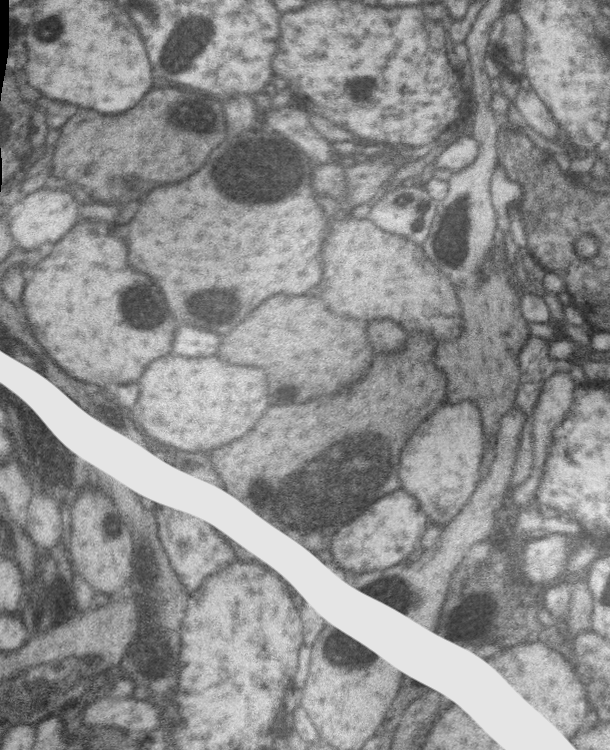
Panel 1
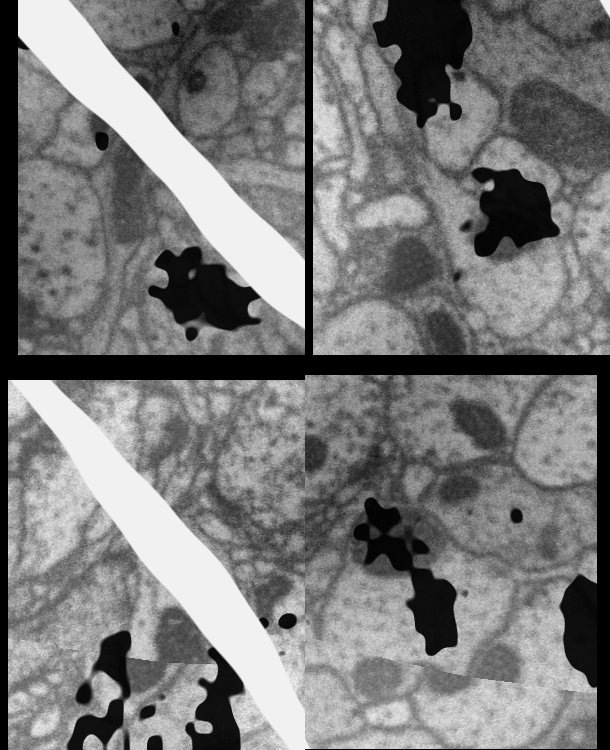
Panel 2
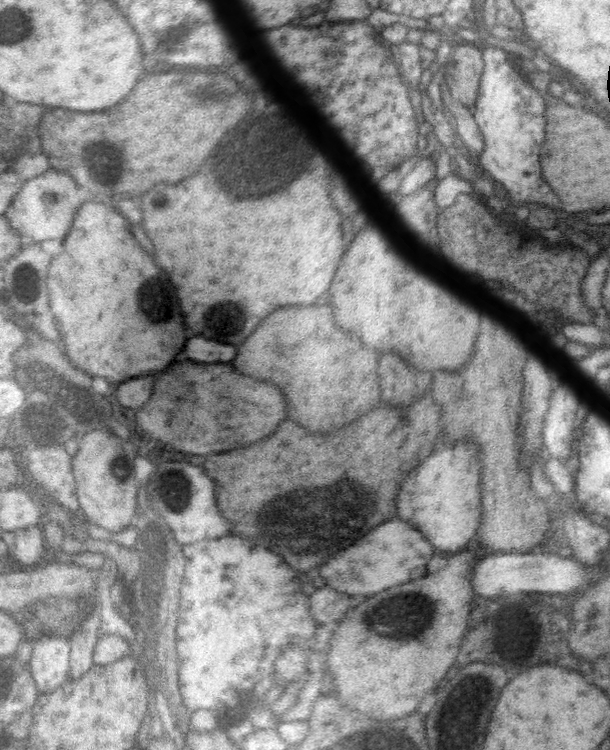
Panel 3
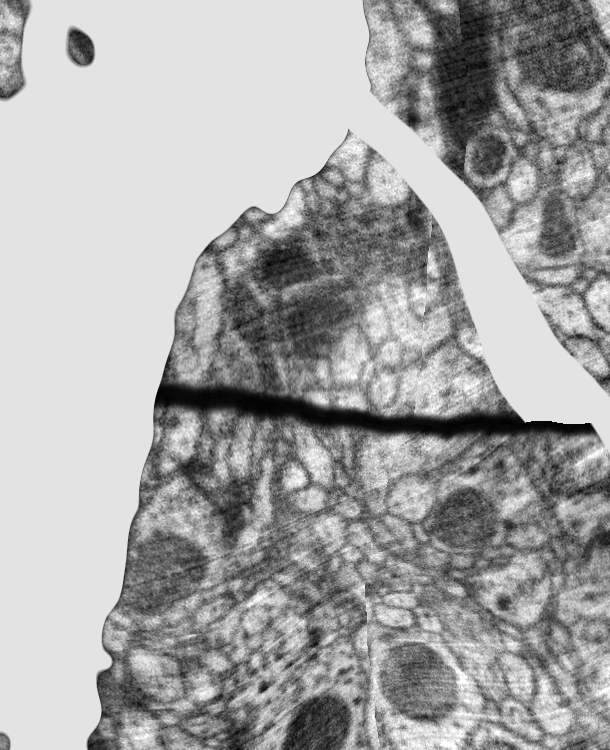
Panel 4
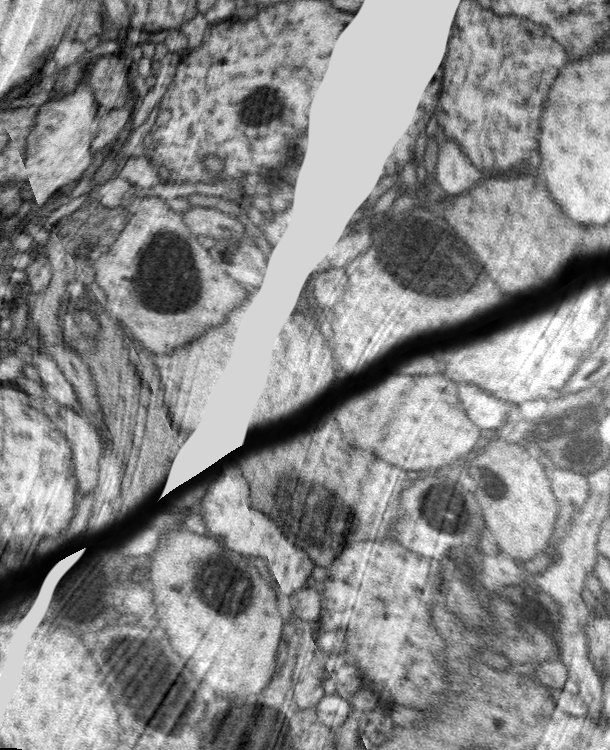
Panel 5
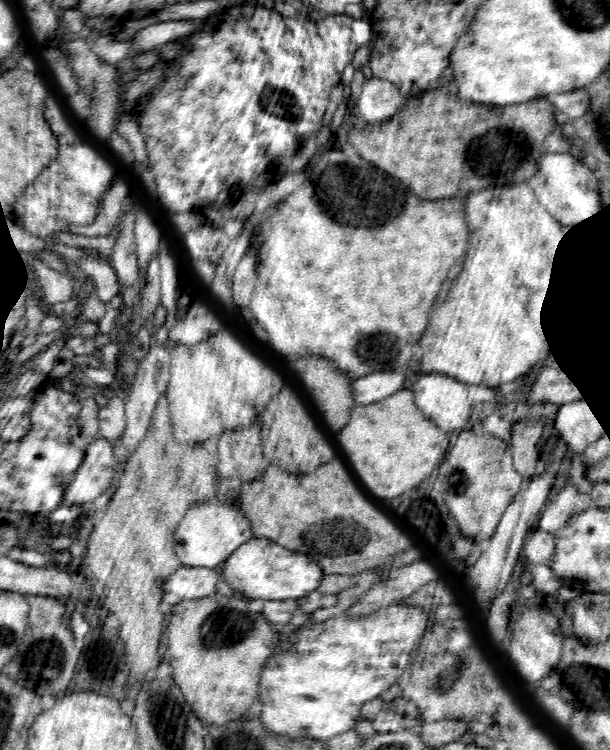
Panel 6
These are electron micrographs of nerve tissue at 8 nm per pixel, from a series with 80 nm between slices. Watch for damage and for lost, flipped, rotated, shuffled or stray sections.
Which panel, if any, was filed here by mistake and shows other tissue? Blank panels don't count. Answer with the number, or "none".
4

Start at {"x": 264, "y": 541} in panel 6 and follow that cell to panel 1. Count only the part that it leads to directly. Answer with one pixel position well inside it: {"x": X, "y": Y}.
{"x": 386, "y": 534}

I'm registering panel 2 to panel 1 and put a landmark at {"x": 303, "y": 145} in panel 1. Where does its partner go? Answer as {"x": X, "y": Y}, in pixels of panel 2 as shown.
{"x": 357, "y": 516}

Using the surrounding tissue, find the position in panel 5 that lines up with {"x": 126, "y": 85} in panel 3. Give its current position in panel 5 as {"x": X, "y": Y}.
{"x": 561, "y": 195}

